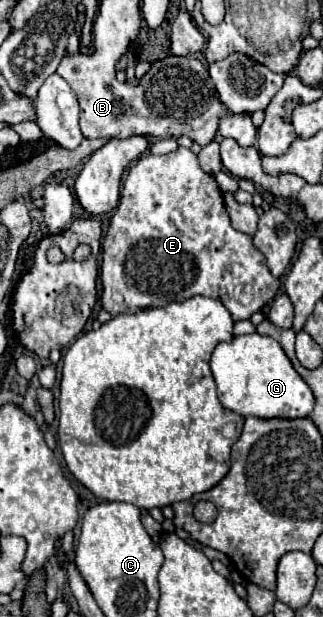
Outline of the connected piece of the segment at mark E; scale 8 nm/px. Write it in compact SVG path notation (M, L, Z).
M177 148L161 156L147 152L129 168L101 256L101 304L111 316L167 306L199 294L221 300L237 322L249 320L253 312L263 310L279 294L279 280L265 266L265 256L253 246L249 234L237 232L231 226L215 178L201 170L197 156L189 148Z

